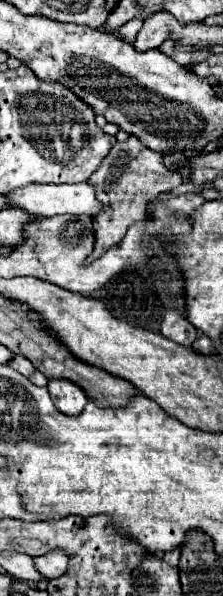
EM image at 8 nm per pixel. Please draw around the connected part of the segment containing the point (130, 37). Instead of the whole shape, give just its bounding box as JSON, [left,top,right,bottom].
[117,20,143,42]

